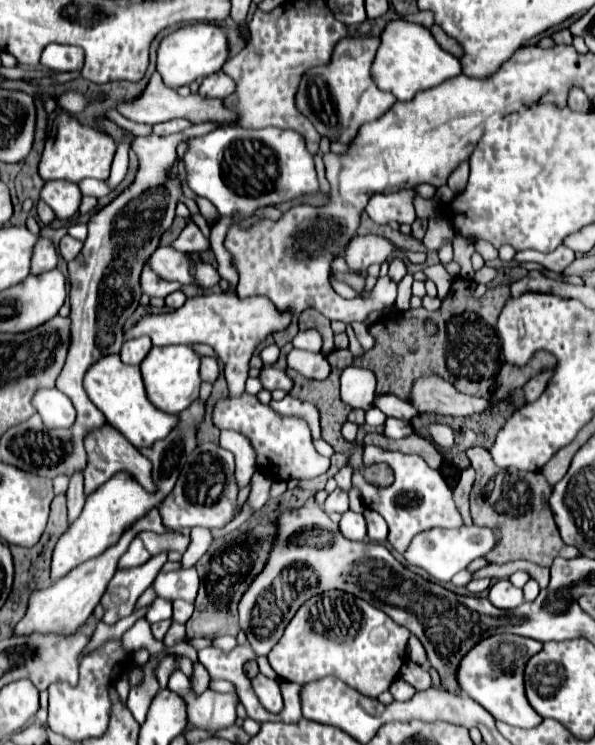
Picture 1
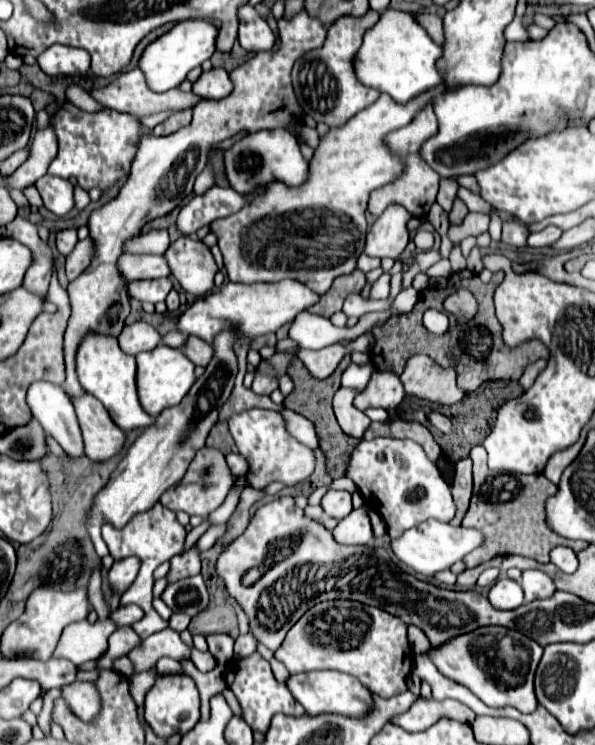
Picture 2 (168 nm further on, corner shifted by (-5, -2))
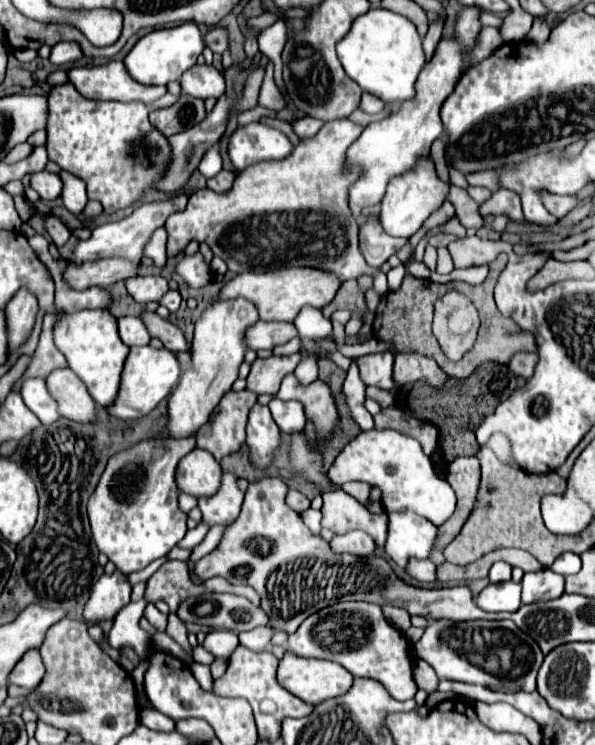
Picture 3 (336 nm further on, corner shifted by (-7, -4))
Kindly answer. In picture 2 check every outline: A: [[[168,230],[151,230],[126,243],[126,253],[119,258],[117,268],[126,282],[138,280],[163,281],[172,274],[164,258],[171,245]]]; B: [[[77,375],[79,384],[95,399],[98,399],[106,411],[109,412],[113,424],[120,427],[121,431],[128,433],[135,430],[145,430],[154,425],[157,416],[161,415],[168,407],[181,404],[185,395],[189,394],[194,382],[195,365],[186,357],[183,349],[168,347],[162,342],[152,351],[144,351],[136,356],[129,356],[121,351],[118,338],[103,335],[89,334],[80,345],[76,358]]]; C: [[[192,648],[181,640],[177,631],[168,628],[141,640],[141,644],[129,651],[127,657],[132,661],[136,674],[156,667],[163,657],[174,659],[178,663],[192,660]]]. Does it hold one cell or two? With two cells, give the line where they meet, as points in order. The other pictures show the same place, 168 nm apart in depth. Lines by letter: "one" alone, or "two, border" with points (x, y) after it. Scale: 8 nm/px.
A: two, border (127, 252), (148, 252), (163, 255)
B: two, border (136, 356), (135, 382), (138, 398), (140, 404), (155, 418)
C: one

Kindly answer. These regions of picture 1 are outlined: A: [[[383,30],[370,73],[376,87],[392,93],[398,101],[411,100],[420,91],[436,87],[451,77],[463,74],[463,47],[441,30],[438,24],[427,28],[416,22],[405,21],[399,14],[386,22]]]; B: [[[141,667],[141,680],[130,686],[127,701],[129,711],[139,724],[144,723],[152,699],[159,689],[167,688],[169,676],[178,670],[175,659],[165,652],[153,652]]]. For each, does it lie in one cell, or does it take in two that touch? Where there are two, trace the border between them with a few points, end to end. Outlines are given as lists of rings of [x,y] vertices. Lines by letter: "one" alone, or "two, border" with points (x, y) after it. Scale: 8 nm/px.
A: two, border (430, 28), (429, 31), (433, 39), (445, 50), (461, 59)
B: two, border (167, 656), (159, 663), (155, 673), (160, 688)

